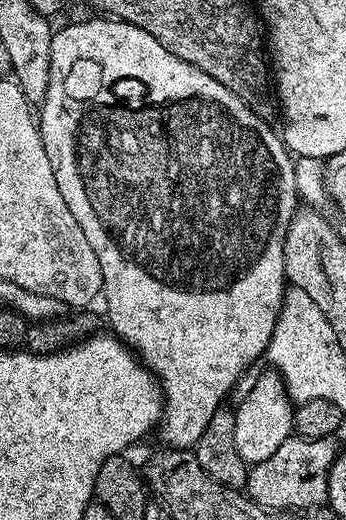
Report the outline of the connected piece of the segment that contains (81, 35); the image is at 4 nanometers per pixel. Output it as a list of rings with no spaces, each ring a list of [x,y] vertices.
[[[95,19],[99,20],[79,20],[52,35],[49,90],[37,112],[41,142],[45,146],[45,154],[49,154],[49,162],[57,178],[57,190],[61,190],[65,206],[69,206],[73,218],[77,218],[77,226],[85,230],[85,238],[89,238],[89,246],[93,246],[97,262],[101,262],[101,296],[107,299],[106,323],[110,331],[142,360],[143,367],[149,369],[163,389],[162,443],[172,448],[191,450],[201,434],[205,434],[205,426],[209,426],[213,414],[224,407],[223,399],[230,394],[239,375],[258,356],[262,357],[270,344],[287,284],[285,238],[301,207],[294,178],[295,160],[287,151],[280,133],[276,129],[274,132],[258,116],[260,113],[254,107],[221,86],[220,82],[209,78],[209,74],[197,70],[197,66],[181,62],[177,54],[169,54],[169,50],[153,38],[153,34],[126,24],[124,20]]]

